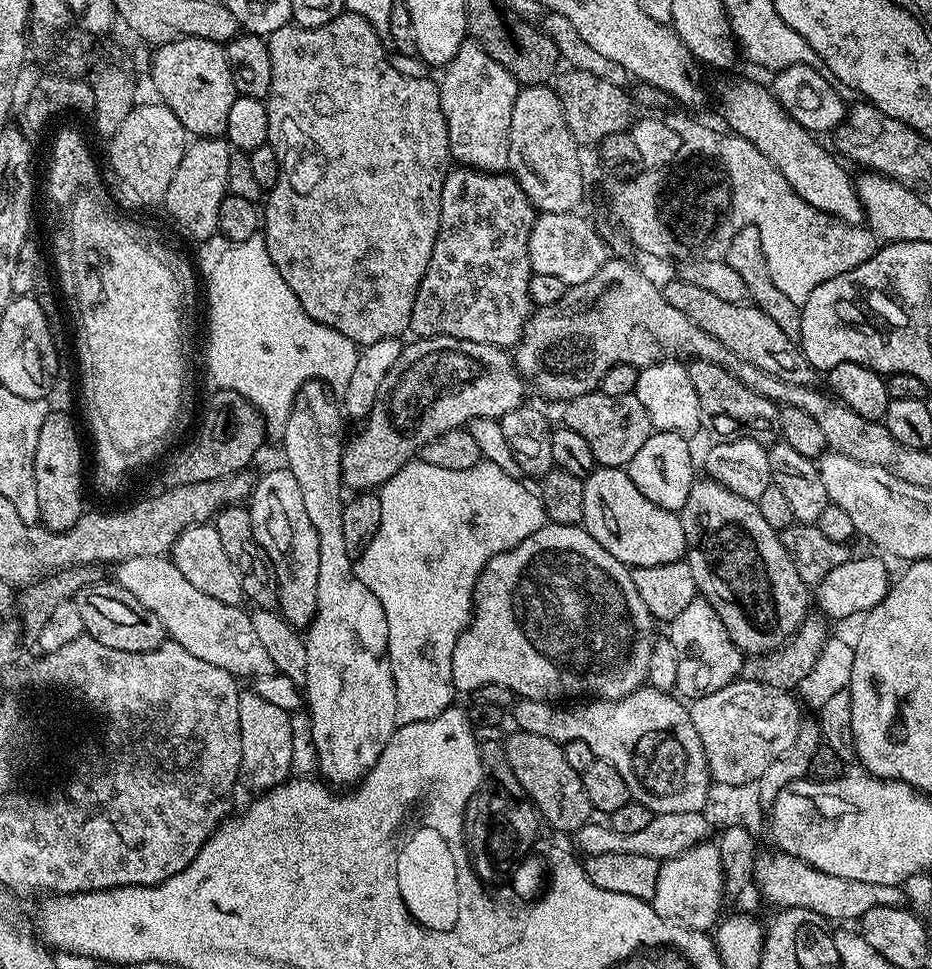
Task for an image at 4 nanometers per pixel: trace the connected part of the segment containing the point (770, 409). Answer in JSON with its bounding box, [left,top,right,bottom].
[687,359,780,446]

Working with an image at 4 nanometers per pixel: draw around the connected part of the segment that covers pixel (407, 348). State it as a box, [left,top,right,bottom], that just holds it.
[342,336,525,490]

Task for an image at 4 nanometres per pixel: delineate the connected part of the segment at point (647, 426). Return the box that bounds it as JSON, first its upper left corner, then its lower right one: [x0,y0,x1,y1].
[563,390,653,468]

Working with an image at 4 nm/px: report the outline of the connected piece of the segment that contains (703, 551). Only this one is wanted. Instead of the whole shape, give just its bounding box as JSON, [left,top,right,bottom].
[678,478,810,656]

